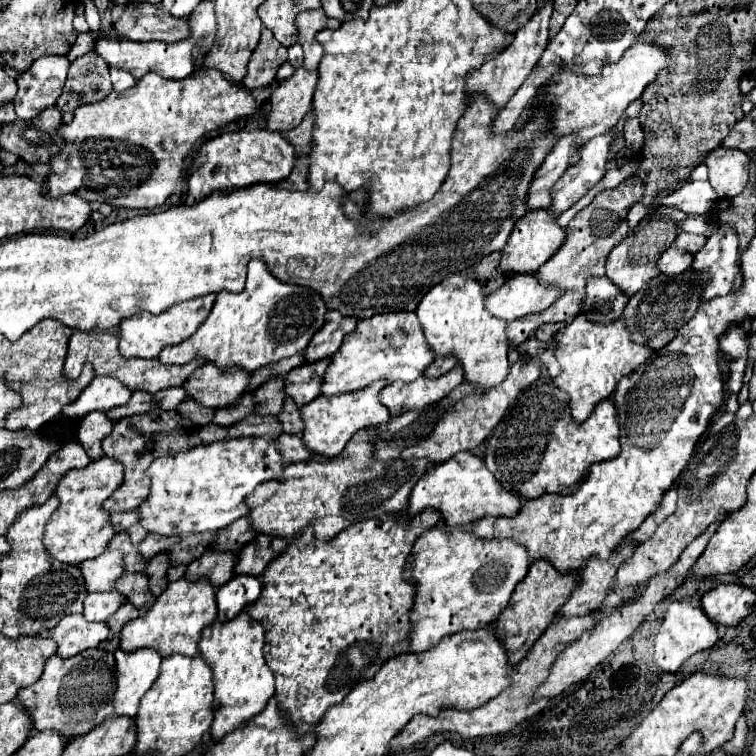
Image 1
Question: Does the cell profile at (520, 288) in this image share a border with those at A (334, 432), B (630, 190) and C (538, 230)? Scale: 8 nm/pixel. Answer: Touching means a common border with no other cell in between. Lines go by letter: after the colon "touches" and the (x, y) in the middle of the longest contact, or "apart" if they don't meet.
A: apart
B: touches (547, 282)
C: touches (524, 272)

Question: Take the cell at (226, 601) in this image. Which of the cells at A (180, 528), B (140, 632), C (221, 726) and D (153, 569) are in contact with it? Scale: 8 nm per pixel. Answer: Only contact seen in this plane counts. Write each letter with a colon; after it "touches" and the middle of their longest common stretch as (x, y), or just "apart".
A: apart
B: touches (215, 604)
C: touches (232, 617)
D: apart

